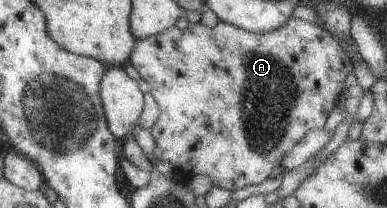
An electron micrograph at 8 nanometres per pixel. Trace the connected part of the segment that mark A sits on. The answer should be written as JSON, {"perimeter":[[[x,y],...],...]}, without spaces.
{"perimeter":[[[291,17],[283,26],[271,32],[249,32],[236,27],[234,24],[220,22],[216,27],[209,28],[200,22],[189,24],[186,29],[170,28],[161,34],[142,38],[136,43],[136,50],[129,59],[131,64],[139,73],[141,78],[149,84],[150,93],[155,97],[162,110],[161,118],[153,127],[152,135],[158,144],[153,163],[168,161],[177,169],[181,175],[189,178],[194,174],[207,175],[212,179],[215,186],[225,190],[235,191],[245,185],[256,185],[263,183],[271,177],[271,173],[279,166],[283,166],[283,159],[302,141],[307,133],[312,130],[323,130],[327,117],[331,115],[333,108],[337,107],[338,100],[346,88],[347,79],[353,73],[353,61],[343,49],[343,45],[335,37],[331,36],[322,26],[309,21],[301,21]]]}

